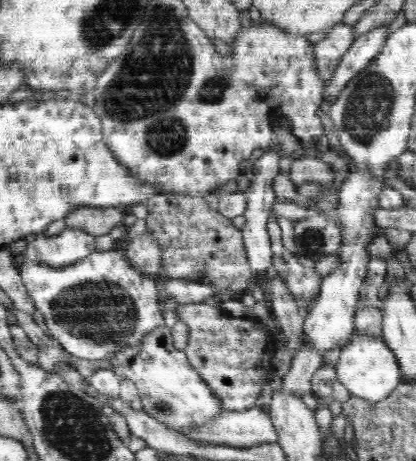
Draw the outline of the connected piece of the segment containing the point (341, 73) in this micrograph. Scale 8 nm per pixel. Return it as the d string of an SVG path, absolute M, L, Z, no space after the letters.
M379 26L355 38L351 47L341 57L341 61L337 63L333 77L325 80L324 101L330 101L331 105L337 101L340 91L350 82L350 79L365 69L381 53L389 34L387 26Z

